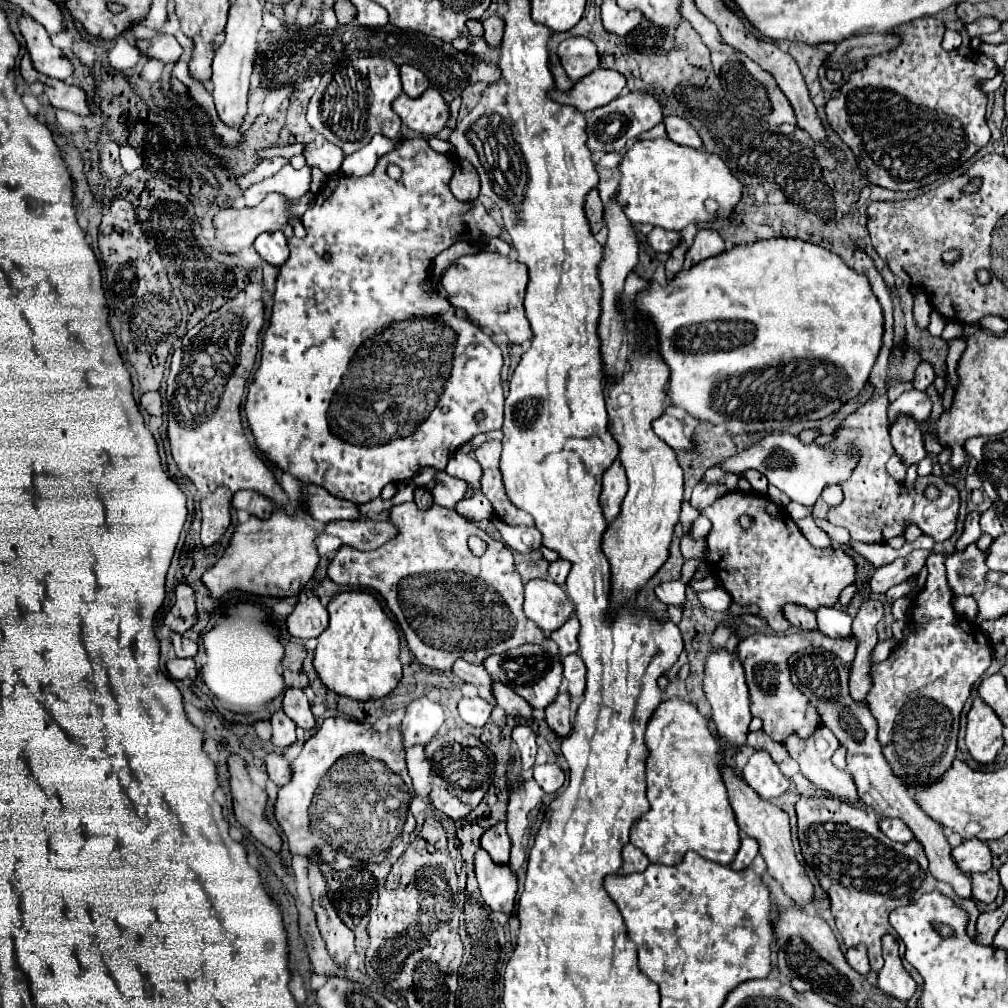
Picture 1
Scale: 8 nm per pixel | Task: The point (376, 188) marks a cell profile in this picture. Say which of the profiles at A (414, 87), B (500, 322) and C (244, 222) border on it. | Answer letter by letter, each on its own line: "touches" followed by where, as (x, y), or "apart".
A: apart
B: touches (471, 320)
C: touches (308, 209)

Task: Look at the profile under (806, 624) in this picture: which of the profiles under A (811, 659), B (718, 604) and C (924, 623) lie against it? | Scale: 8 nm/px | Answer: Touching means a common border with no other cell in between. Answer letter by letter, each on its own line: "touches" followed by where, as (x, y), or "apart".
A: apart
B: apart
C: apart

